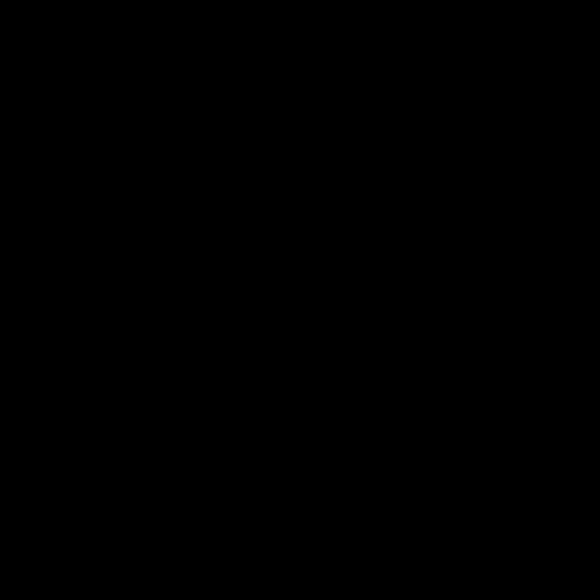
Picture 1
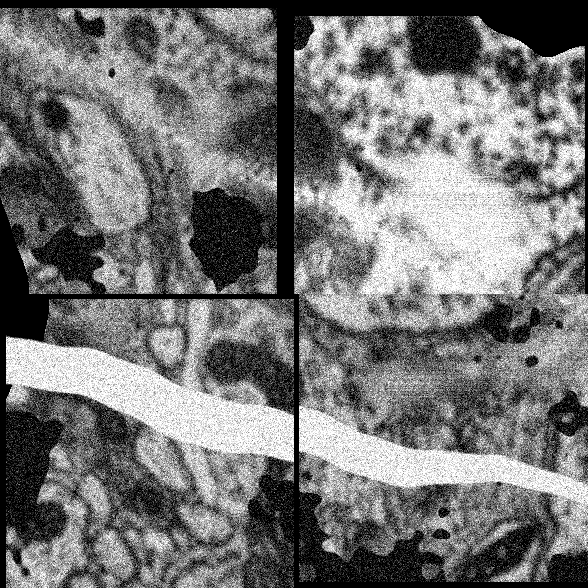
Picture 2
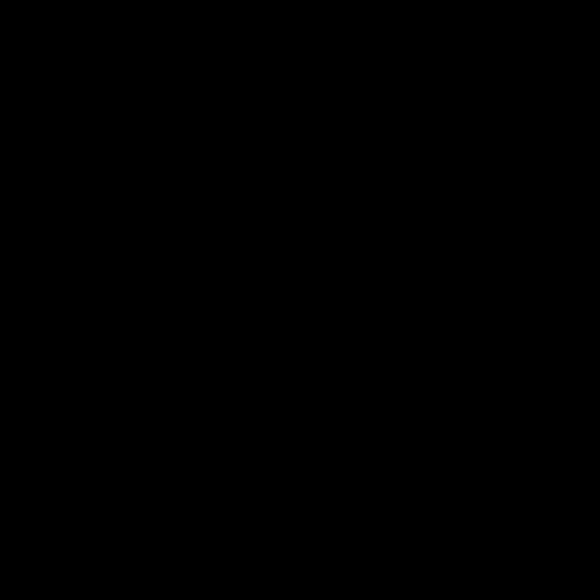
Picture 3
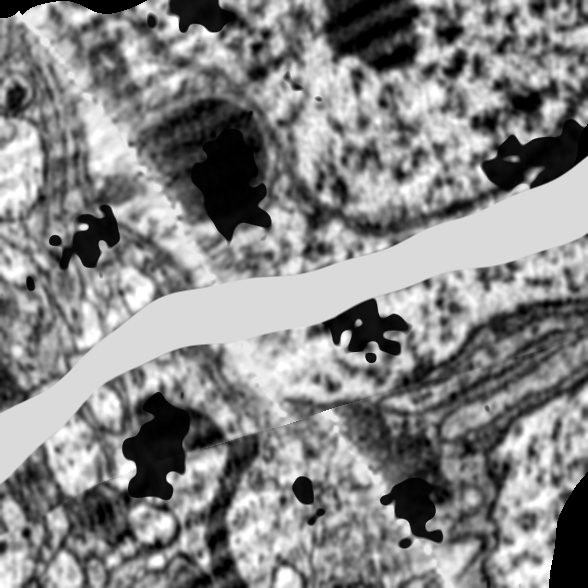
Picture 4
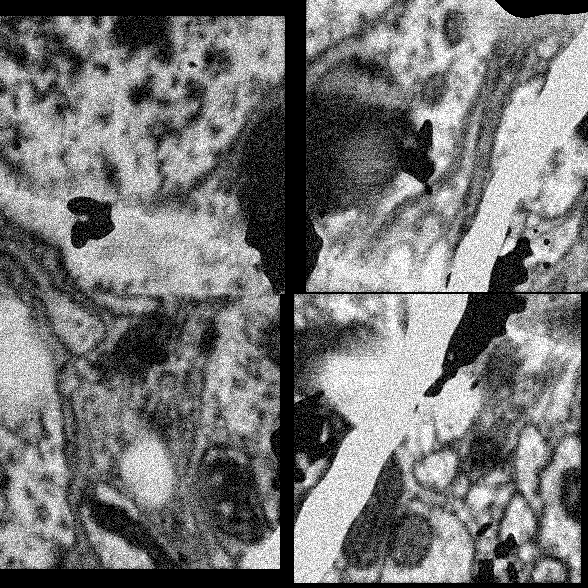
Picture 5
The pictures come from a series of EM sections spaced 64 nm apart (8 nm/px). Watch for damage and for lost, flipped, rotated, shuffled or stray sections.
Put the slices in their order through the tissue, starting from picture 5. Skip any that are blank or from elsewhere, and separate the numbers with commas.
5, 2, 4

